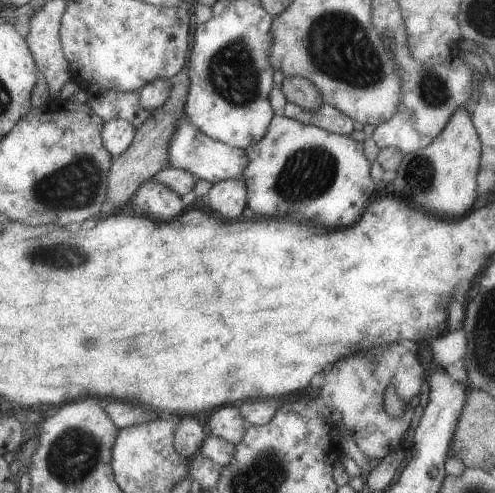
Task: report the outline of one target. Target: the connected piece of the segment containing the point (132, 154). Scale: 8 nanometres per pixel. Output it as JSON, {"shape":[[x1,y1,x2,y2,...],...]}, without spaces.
{"shape":[[186,67,178,75,173,76,171,81,173,83,173,92,170,99,158,110,155,110,142,127,138,128,134,143,121,156,114,158,109,177,110,192,107,198,116,209,126,207,130,201,134,202,141,185,145,181,156,177,157,173,163,170,164,165,167,163,170,165,169,141,176,131,177,123,182,116,186,115,185,105,191,84,189,67]]}

